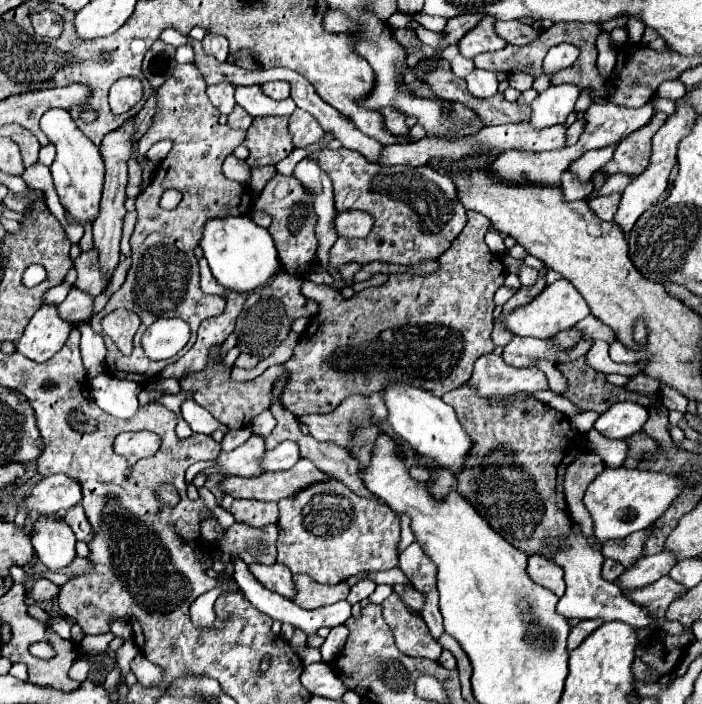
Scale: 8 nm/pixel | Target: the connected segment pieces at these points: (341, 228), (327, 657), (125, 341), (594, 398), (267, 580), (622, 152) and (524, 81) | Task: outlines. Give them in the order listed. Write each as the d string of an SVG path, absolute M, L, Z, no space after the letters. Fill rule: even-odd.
M336 211L334 231L340 237L364 237L372 229L374 219L360 211Z
M338 625L338 627L332 627L330 635L326 637L324 645L322 645L322 661L332 661L338 657L338 653L342 651L344 643L346 643L346 637L348 637L348 629L346 625Z
M128 309L112 311L102 321L104 335L108 335L124 355L132 351L132 339L138 327L140 327L140 317Z
M584 357L558 365L558 369L568 379L564 397L570 399L580 411L604 413L610 405L614 405L614 385L608 383L602 373L588 367ZM572 369L576 369L576 373L572 373Z
M274 563L274 565L248 565L250 573L270 591L276 591L288 599L292 599L294 595L294 583L292 583L292 573L286 565Z
M656 111L656 115L644 127L640 127L640 131L634 131L632 135L624 137L618 143L614 157L602 169L608 175L612 175L612 173L640 175L646 169L648 159L650 159L650 139L660 129L664 119L666 117L660 117L660 113Z
M516 73L516 75L510 75L508 77L508 83L510 83L510 87L514 87L518 91L526 91L526 89L532 87L534 77L528 75L528 73Z

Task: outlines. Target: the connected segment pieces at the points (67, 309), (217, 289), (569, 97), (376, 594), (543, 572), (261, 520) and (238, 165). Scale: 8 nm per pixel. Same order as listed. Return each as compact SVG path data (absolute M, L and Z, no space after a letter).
M72 287L68 297L60 303L58 313L62 319L68 319L70 323L88 321L92 317L92 305L94 305L92 295L84 295L84 291Z
M200 259L198 263L200 263L200 285L202 285L202 291L204 291L204 293L226 295L226 289L220 287L220 285L214 281L214 277L212 277L212 273L210 273L210 269L208 269L208 263L206 263L204 259Z
M572 83L550 85L532 101L532 119L534 127L548 127L564 123L570 113L574 113L574 103L580 95L580 89Z
M387 584L377 585L375 591L369 596L369 602L381 604L393 593L393 587Z
M540 555L530 557L526 571L534 583L544 585L550 591L556 591L558 597L564 595L564 571L556 563L550 563Z
M252 499L234 501L234 505L230 507L230 513L236 517L236 521L250 523L252 527L260 527L260 525L278 521L276 503L264 503L264 501L252 501Z
M228 155L226 161L224 161L224 175L228 179L234 179L234 181L240 181L240 183L250 183L250 167L246 165L246 161L240 161L236 159L234 155Z

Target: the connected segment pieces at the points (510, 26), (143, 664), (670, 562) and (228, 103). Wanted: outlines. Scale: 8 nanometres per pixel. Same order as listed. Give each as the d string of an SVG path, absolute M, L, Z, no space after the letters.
M496 21L496 33L512 45L528 45L540 37L540 31L522 21Z
M138 655L134 657L134 661L130 663L132 665L132 673L138 677L138 683L142 687L158 687L162 681L164 681L164 669L150 663L146 657Z
M660 551L656 555L646 555L640 561L636 561L636 565L632 569L626 569L620 575L620 587L622 591L630 591L630 589L638 589L638 587L646 587L654 581L658 581L660 577L668 575L670 569L676 563L676 551Z
M220 83L220 85L210 85L208 87L208 99L210 103L224 115L232 113L234 107L236 107L236 101L234 101L234 91L236 87L230 85L230 83Z

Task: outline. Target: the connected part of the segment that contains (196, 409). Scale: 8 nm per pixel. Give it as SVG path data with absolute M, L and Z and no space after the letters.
M188 399L182 403L182 417L196 433L208 433L210 435L212 431L217 429L225 434L230 431L225 425L218 423L204 407L200 407L194 399Z

